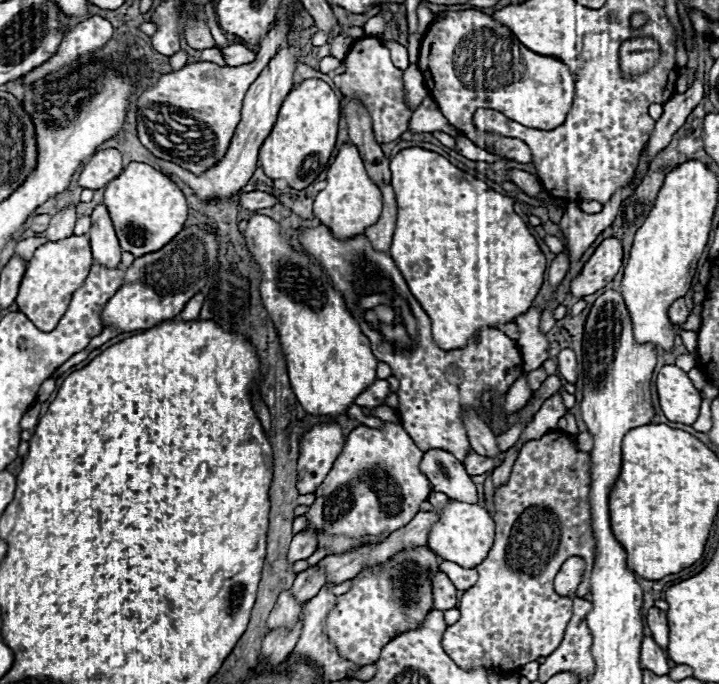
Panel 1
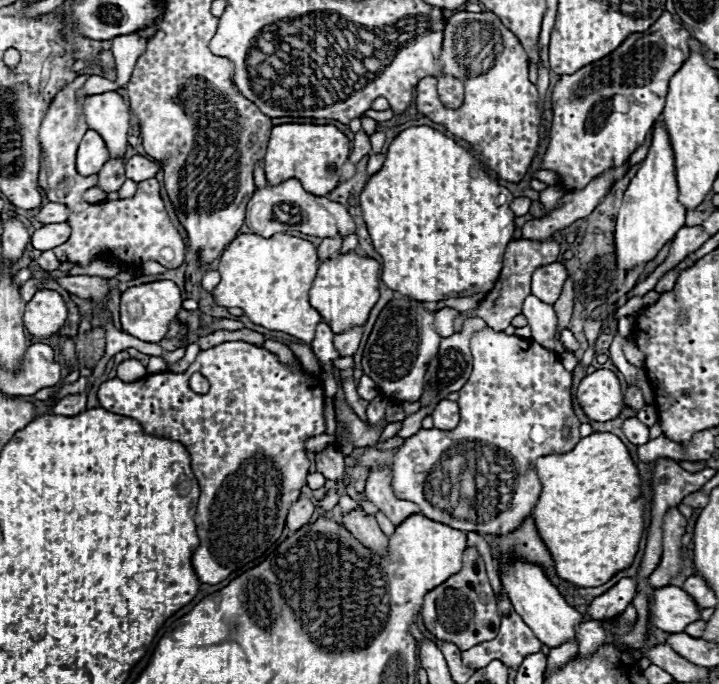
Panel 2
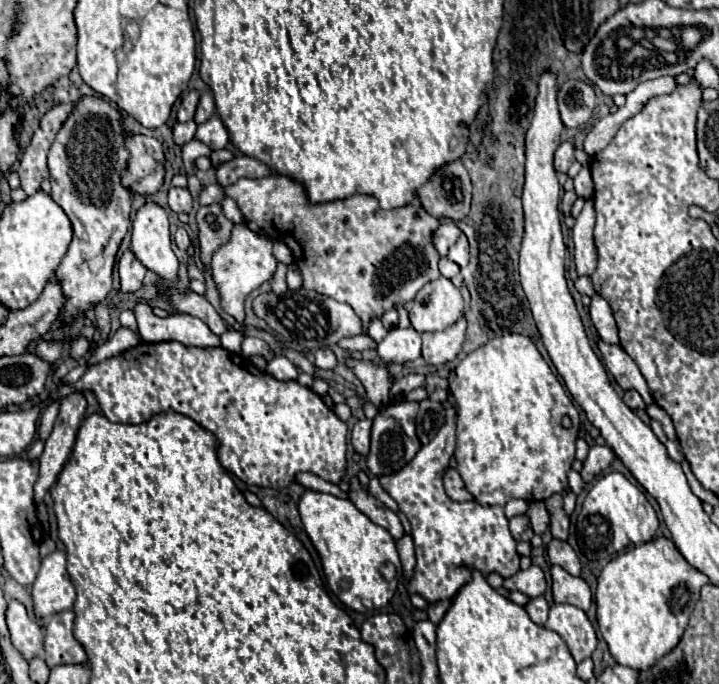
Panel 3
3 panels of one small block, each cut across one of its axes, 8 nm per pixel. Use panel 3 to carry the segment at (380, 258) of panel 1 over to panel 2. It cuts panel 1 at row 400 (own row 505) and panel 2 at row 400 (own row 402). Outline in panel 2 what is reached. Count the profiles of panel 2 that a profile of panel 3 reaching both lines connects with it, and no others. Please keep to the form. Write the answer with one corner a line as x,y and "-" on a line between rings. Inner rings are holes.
442,400
434,408
432,418
434,418
434,428
438,428
438,430
452,430
452,428
456,428
456,424
460,420
458,404
452,402
452,400

